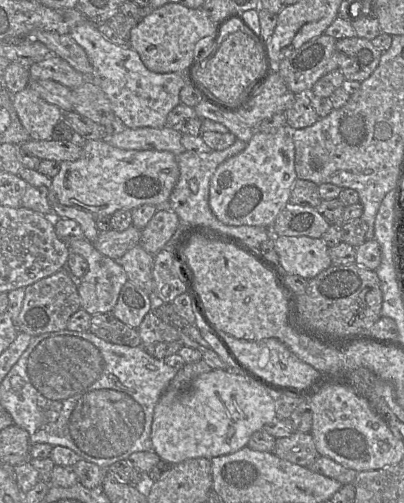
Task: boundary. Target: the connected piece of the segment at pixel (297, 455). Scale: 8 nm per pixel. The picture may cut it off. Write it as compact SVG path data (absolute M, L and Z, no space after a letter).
M300 432L277 438L273 453L283 460L304 467L308 467L320 456L311 433Z

